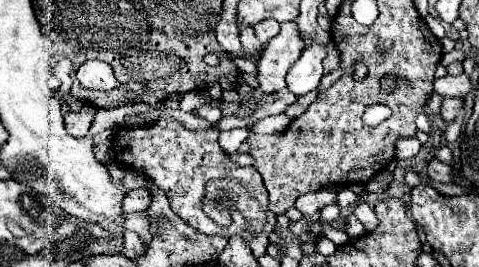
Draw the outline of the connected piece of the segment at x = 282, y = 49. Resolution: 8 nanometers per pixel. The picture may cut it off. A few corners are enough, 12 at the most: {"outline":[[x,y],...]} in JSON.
{"outline":[[284,22],[258,62],[260,88],[286,88],[288,68],[304,42],[296,22]]}

